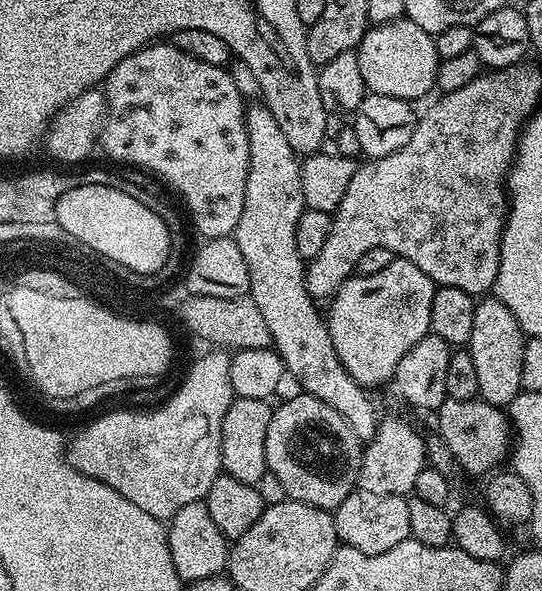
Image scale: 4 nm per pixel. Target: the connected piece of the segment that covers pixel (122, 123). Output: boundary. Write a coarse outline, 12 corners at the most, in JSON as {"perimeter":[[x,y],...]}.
{"perimeter":[[173,44],[107,74],[101,150],[204,239],[245,204],[245,99]]}

